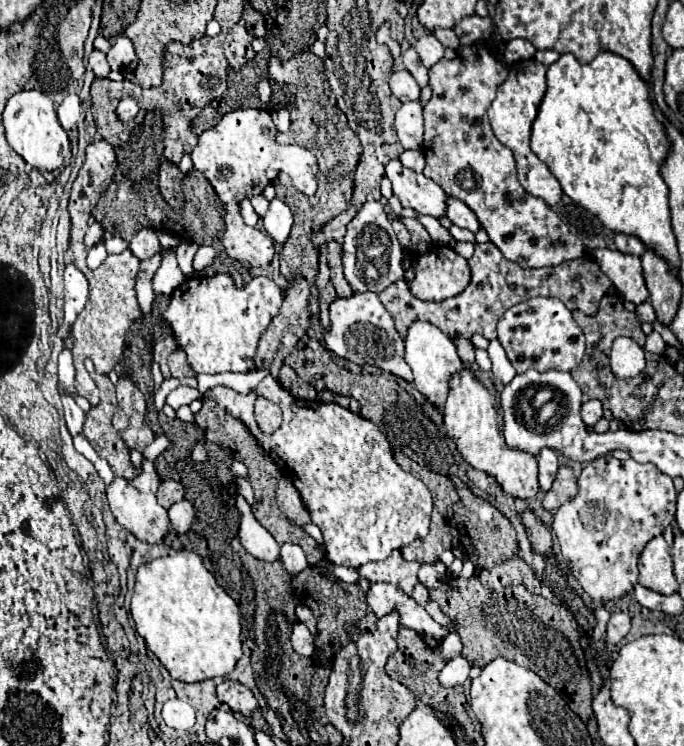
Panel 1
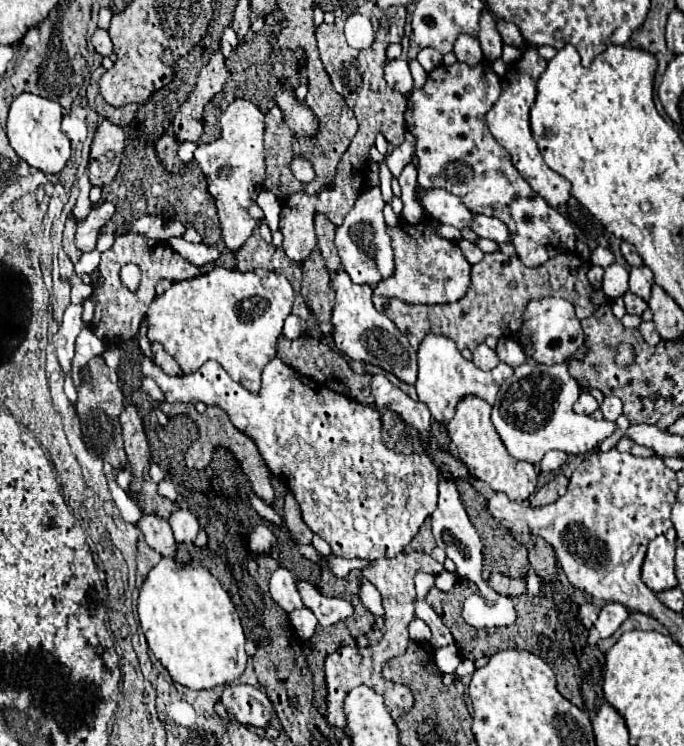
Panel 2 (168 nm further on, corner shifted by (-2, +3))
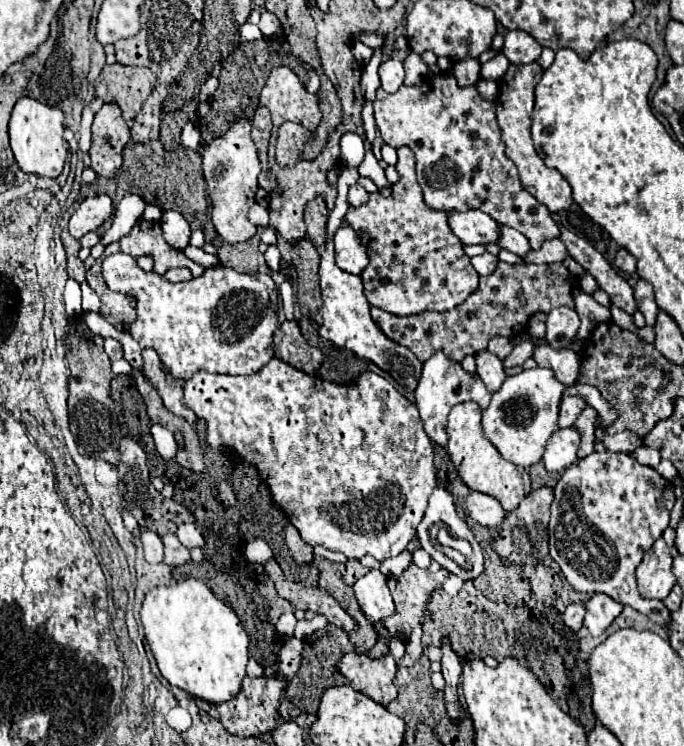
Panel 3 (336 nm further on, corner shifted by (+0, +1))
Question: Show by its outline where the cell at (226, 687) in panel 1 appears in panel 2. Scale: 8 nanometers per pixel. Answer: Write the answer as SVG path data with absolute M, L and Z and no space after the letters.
M243 683L225 685L221 703L235 721L253 727L267 727L273 713L273 705L267 695L261 689Z

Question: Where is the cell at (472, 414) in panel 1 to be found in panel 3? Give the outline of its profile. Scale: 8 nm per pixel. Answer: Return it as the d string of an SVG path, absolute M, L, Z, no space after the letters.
M469 401L469 403L461 403L459 407L453 407L447 421L447 433L449 433L447 453L457 469L459 479L469 489L495 497L507 513L513 511L525 495L529 495L531 491L529 473L525 475L523 467L505 461L501 453L493 447L493 443L485 437L481 429L481 407L477 403Z

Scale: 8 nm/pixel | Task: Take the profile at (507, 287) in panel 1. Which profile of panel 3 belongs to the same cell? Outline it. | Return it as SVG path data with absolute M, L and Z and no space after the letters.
M499 263L495 273L481 277L479 289L451 311L445 313L425 311L419 315L397 317L377 307L371 307L371 317L391 341L409 347L421 363L425 363L435 351L443 351L449 359L461 363L465 355L475 355L487 349L489 339L495 335L505 335L513 339L517 337L517 333L527 331L529 317L535 315L537 311L549 313L551 309L561 305L575 307L571 297L575 287L577 279L567 271L563 263L551 265Z

